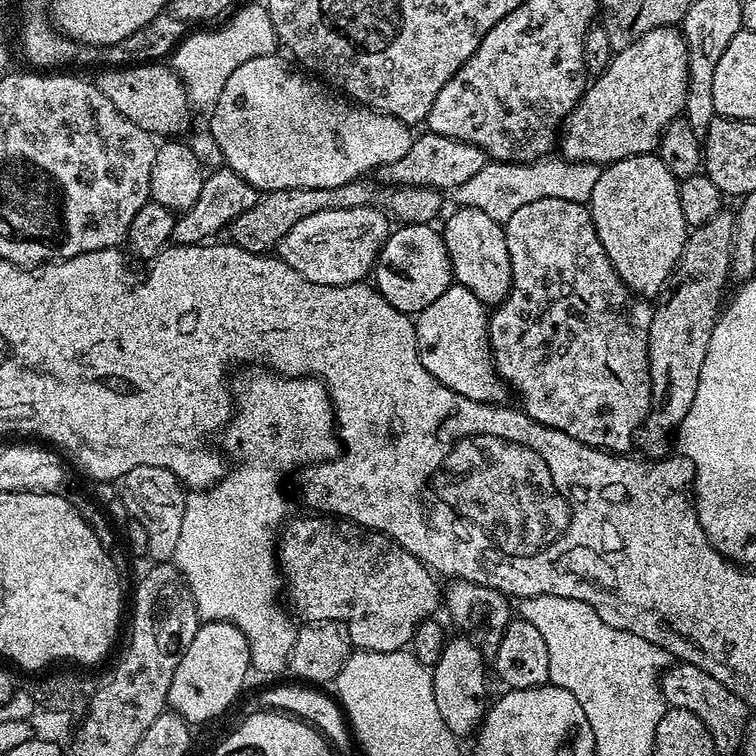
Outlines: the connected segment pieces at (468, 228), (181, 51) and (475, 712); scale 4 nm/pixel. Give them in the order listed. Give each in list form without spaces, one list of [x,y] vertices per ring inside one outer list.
[[[457,207],[455,211],[456,213],[445,222],[444,228],[442,227],[442,235],[446,242],[446,250],[450,254],[455,283],[461,284],[471,293],[476,294],[483,304],[499,306],[512,289],[512,263],[510,262],[510,254],[506,250],[504,225],[494,222],[494,218],[482,214],[482,210],[477,208]]]
[[[263,3],[237,7],[231,16],[229,24],[216,26],[221,28],[196,30],[193,31],[196,32],[193,36],[192,33],[185,35],[170,57],[171,67],[176,69],[180,81],[184,83],[189,105],[196,107],[197,104],[198,107],[207,109],[216,103],[216,99],[222,94],[222,86],[226,86],[226,78],[230,78],[230,74],[234,74],[234,70],[238,70],[242,62],[250,62],[250,58],[270,56],[277,51],[274,22],[270,22],[270,14]]]
[[[460,634],[449,639],[442,650],[442,658],[430,670],[434,682],[434,702],[438,702],[438,714],[457,738],[471,737],[480,726],[489,703],[488,686],[484,678],[483,656],[472,640]]]

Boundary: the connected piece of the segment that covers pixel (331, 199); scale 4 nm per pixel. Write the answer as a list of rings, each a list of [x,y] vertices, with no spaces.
[[[361,178],[337,188],[291,188],[265,192],[253,208],[246,210],[246,214],[238,214],[238,218],[234,218],[230,225],[231,243],[251,252],[271,253],[280,240],[286,238],[286,234],[290,234],[290,229],[295,224],[302,222],[302,218],[310,218],[310,214],[318,214],[318,210],[371,205],[375,201],[377,185],[367,184],[368,182],[367,179]]]

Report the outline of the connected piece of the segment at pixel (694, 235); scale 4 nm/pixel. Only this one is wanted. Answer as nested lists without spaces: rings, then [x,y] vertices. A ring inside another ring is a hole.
[[[721,210],[710,218],[710,222],[691,229],[672,277],[655,297],[648,343],[652,409],[636,432],[634,441],[635,447],[648,455],[645,457],[669,455],[674,430],[680,427],[682,418],[686,418],[694,402],[702,362],[706,362],[706,346],[710,346],[710,334],[722,311],[724,287],[730,284],[733,227],[733,213]]]

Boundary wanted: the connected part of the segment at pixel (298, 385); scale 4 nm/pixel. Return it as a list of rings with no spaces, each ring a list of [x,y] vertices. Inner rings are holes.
[[[263,371],[252,372],[237,384],[235,381],[234,411],[232,419],[223,429],[222,437],[223,451],[229,457],[232,455],[240,460],[240,465],[236,472],[229,471],[220,483],[213,484],[203,494],[192,494],[185,499],[182,534],[178,534],[174,563],[188,585],[201,621],[231,622],[238,630],[242,630],[248,640],[255,671],[284,672],[289,667],[291,647],[294,646],[298,628],[292,625],[293,617],[282,603],[282,577],[276,559],[278,529],[290,516],[288,500],[280,483],[287,472],[295,473],[305,462],[333,459],[341,451],[342,445],[334,427],[332,400],[319,380],[310,376]]]

